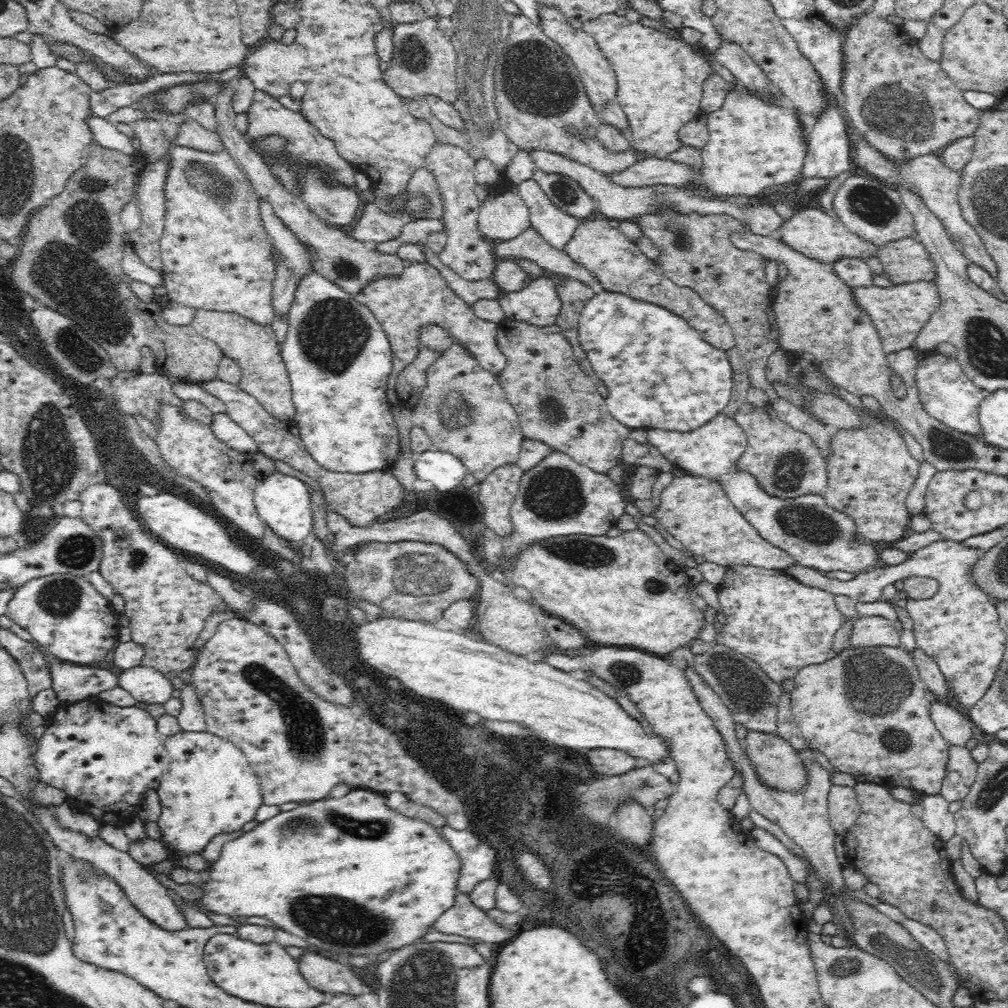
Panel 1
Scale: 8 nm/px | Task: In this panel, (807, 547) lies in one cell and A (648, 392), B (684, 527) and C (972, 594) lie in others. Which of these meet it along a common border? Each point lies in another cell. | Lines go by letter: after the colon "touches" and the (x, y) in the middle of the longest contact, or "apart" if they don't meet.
A: touches (682, 430)
B: touches (747, 520)
C: touches (811, 567)

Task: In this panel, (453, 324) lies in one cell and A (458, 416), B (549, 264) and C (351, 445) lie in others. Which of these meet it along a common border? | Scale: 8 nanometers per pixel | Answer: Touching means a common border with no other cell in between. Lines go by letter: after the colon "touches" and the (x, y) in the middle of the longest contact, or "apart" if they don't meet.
A: touches (475, 358)
B: apart
C: touches (389, 343)

